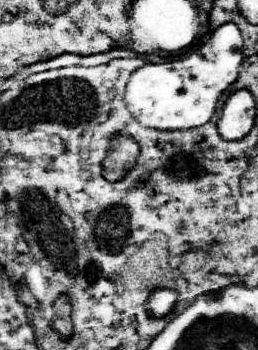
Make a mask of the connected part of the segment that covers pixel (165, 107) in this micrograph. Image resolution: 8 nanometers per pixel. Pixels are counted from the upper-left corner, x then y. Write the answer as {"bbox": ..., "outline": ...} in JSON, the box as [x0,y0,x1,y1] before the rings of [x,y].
{"bbox":[124,23,242,131],"outline":[[[234,23],[218,27],[208,41],[184,59],[146,63],[130,75],[124,105],[144,127],[158,131],[194,129],[210,121],[220,95],[236,81],[242,63],[242,35]]]}

